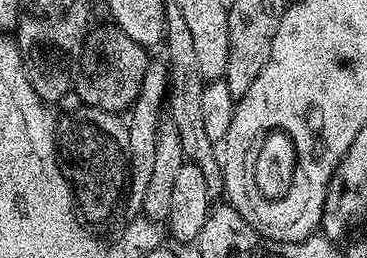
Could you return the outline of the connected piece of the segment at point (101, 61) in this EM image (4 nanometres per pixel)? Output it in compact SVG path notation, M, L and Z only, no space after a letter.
M115 25L89 30L78 56L78 74L74 79L74 95L86 107L124 113L131 108L142 89L142 77L150 62L149 52L138 41L130 41Z

